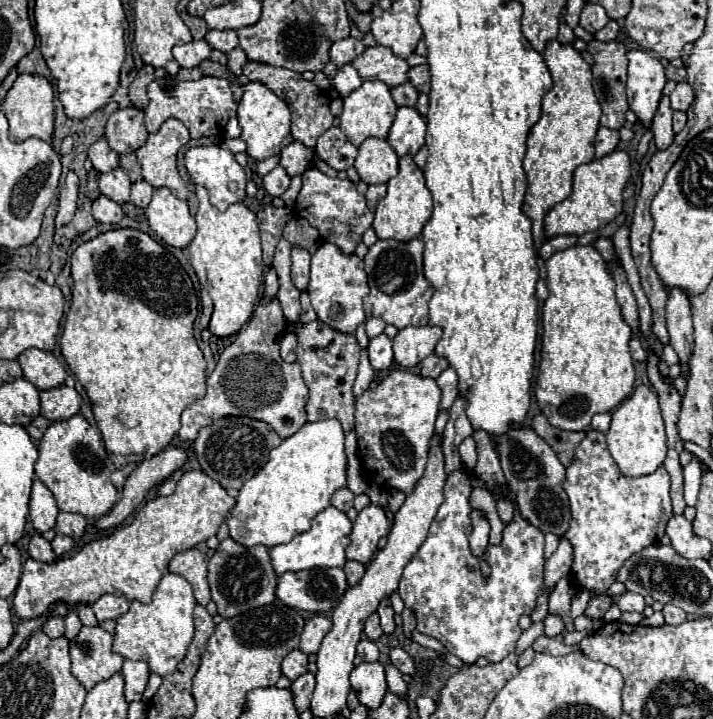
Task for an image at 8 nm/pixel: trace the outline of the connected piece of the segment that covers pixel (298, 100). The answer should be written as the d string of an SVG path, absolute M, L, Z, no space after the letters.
M248 60L244 64L244 76L248 80L258 80L262 84L266 84L278 98L282 98L290 112L292 112L292 138L302 142L304 146L308 148L314 148L316 146L316 140L322 132L326 132L332 122L334 122L334 116L330 114L330 100L328 96L318 90L318 86L314 82L308 82L302 78L302 74L298 72L292 72L288 68L276 68L276 66L270 66L270 64L264 64L264 62L254 62L254 60Z

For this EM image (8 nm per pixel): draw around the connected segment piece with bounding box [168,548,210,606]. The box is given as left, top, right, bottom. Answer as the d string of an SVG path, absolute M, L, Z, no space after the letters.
M198 548L178 552L172 558L168 570L184 576L192 584L198 604L202 604L202 606L208 604L208 600L210 600L210 588L208 588L208 580L206 580L208 556L204 552L200 552Z

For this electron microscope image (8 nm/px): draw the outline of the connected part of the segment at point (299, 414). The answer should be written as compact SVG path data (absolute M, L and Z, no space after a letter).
M262 298L252 320L236 334L234 342L224 348L214 372L206 380L206 396L184 408L178 432L182 442L192 442L202 426L208 426L222 416L248 416L268 422L280 438L292 436L306 424L308 386L302 380L300 366L296 362L286 364L278 354L284 328L286 322L278 300L266 302Z

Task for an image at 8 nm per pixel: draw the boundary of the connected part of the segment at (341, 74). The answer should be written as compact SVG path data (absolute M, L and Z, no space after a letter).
M352 64L340 66L334 80L332 80L332 84L340 92L340 96L348 96L352 90L360 88L362 82L364 82L364 78L358 74L358 70Z

